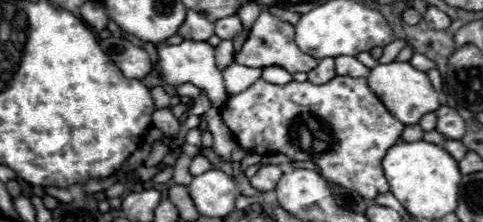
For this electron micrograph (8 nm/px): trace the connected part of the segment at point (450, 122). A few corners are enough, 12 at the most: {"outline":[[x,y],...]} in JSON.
{"outline":[[440,107],[436,129],[446,139],[462,139],[466,125],[452,107]]}

